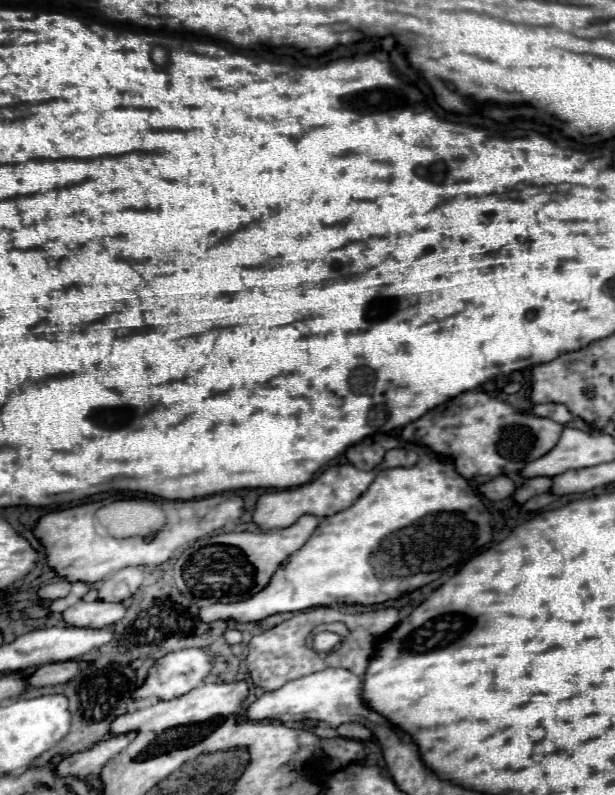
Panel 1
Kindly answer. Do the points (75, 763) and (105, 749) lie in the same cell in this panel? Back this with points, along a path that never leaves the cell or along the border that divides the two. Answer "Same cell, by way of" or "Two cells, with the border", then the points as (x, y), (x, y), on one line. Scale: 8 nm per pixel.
Same cell, by way of (90, 759)

